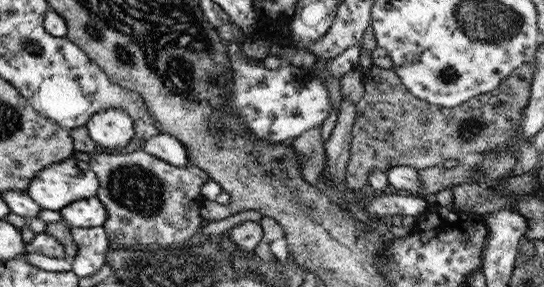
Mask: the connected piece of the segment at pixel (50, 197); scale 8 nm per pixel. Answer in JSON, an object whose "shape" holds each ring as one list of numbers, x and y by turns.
{"shape":[[73,155,46,165,44,169,40,169,35,176,28,182,25,192,28,197,40,207,40,209,49,209,50,211,58,211,71,201,92,197,98,189,98,180,95,173,90,170,88,163,78,161]]}

